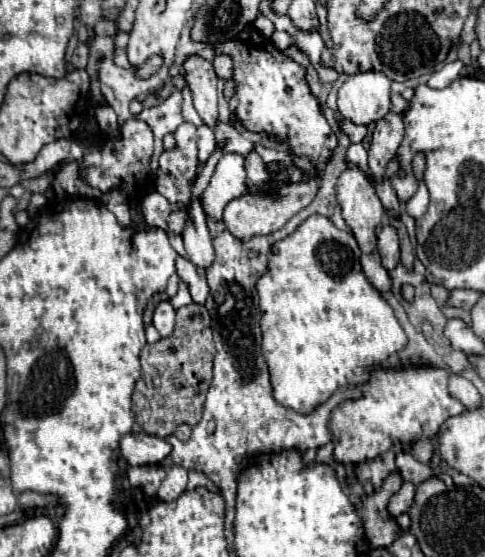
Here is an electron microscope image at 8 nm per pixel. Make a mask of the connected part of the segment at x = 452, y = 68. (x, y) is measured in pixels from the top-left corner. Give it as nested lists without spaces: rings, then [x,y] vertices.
[[[460,61],[446,63],[442,71],[436,71],[436,73],[430,75],[430,79],[428,79],[426,85],[432,87],[432,89],[444,89],[444,87],[448,87],[454,79],[458,79],[460,69],[462,69],[462,63],[460,63]]]

